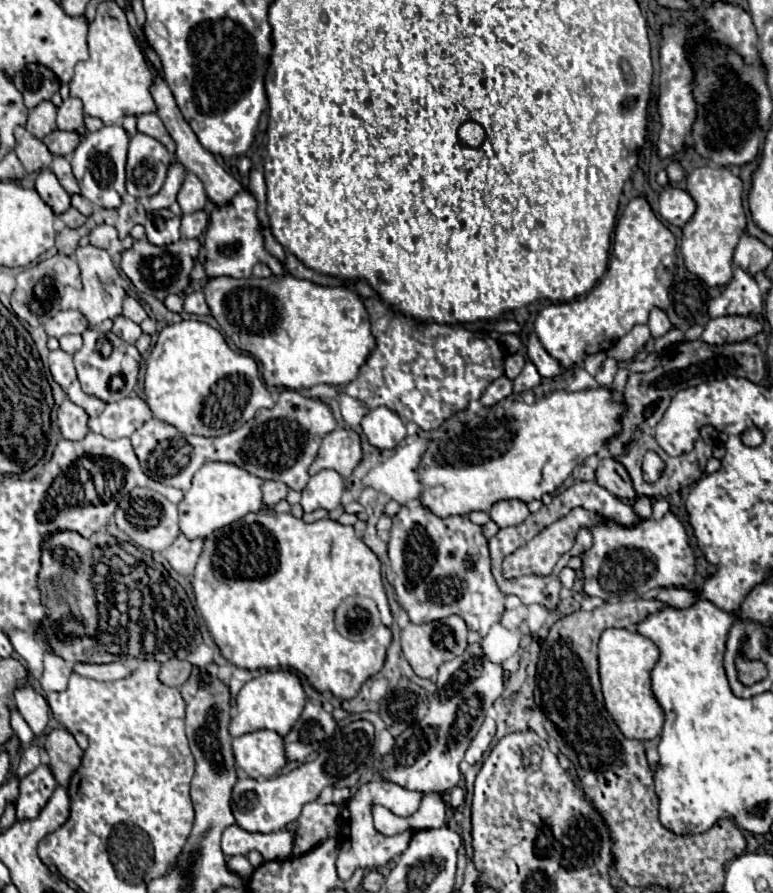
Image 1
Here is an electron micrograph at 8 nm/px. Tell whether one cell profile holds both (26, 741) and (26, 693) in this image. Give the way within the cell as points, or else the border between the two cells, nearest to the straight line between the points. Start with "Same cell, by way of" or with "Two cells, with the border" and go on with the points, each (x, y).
Two cells, with the border (14, 708), (18, 709), (22, 718), (32, 729), (34, 743)

